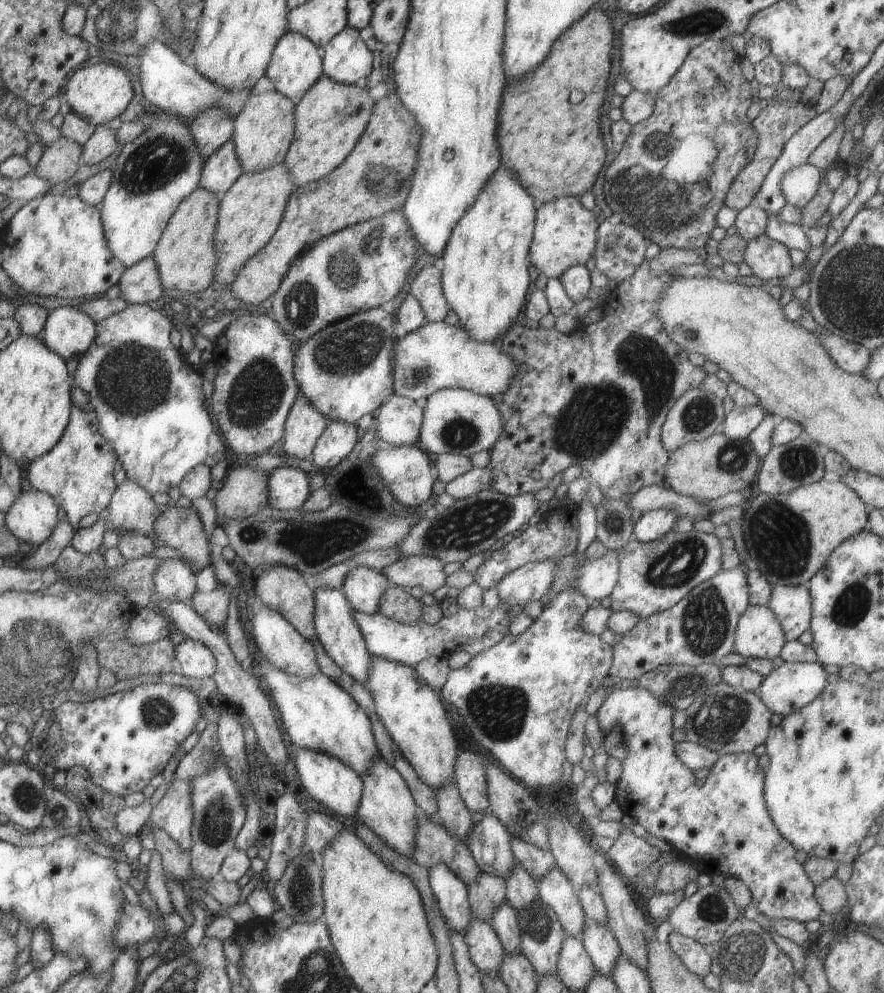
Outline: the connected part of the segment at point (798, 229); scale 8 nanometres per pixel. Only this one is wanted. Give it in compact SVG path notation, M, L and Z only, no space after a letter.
M767 214L765 233L771 240L780 242L788 249L796 248L807 253L812 248L801 225L779 222L775 214Z

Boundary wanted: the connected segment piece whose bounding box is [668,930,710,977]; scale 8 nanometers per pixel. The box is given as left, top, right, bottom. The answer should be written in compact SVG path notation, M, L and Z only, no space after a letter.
M672 930L668 935L668 945L689 972L700 977L710 972L708 947L700 945L692 938L677 934L675 930Z

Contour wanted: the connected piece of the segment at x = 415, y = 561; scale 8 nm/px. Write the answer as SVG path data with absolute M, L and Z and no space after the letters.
M408 556L398 558L393 563L381 568L379 572L391 585L408 589L419 586L425 594L432 593L445 584L443 562L431 556Z

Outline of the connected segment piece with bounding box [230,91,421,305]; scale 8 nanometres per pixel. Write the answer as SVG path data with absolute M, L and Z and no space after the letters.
M394 91L375 101L365 130L345 160L323 178L295 187L289 194L277 230L231 282L232 295L244 304L257 305L277 290L293 260L316 240L385 212L402 210L415 174L419 138L417 122Z

